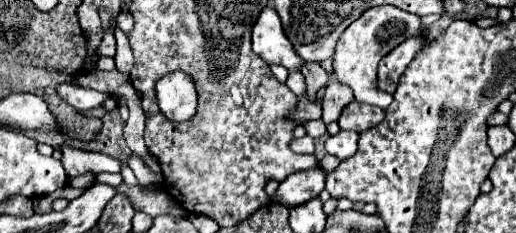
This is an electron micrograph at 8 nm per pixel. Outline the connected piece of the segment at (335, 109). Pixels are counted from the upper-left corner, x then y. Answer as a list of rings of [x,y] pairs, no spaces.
[[[328,82],[326,84],[326,90],[324,90],[324,96],[322,96],[322,120],[328,124],[328,122],[336,122],[342,108],[346,104],[350,104],[354,100],[354,94],[352,90],[348,90],[348,86],[344,86],[342,82]]]

